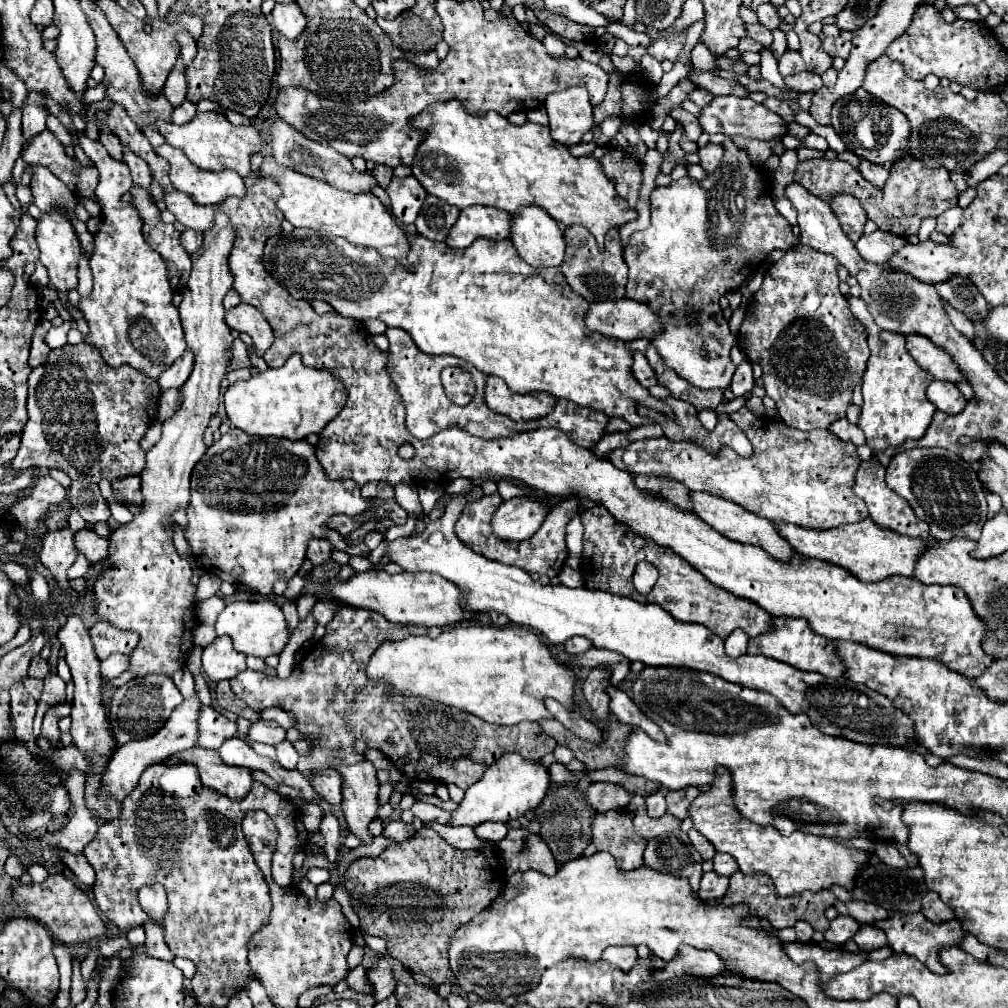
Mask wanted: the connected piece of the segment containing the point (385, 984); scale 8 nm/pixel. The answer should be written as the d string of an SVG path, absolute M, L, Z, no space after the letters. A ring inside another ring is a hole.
M380 960L370 970L370 982L376 988L376 1000L386 1000L392 994L394 986L396 986L396 980L394 980L394 974L392 974L390 964L384 962L384 960Z

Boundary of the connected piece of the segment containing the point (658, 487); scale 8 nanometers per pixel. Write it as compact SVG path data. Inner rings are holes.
M634 476L634 480L636 480L638 488L648 488L648 490L660 494L662 498L670 500L678 508L692 510L692 502L688 498L690 490L682 484L678 484L676 480L666 480L666 478L660 478L660 476Z

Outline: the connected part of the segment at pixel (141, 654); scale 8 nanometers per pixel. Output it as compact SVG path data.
M220 208L214 210L214 226L204 232L204 242L200 246L200 252L192 256L192 274L188 278L188 294L182 294L182 304L180 304L180 320L184 326L188 350L194 354L194 368L184 384L180 388L180 406L178 410L162 422L162 438L156 446L152 446L146 452L146 468L140 474L142 478L142 510L134 514L134 520L128 524L120 524L116 530L110 534L110 546L108 546L108 558L102 568L102 576L94 582L92 592L96 598L96 616L116 628L122 630L132 630L140 636L140 642L132 650L130 658L130 672L134 676L146 676L146 674L164 674L172 676L176 670L184 668L186 656L194 646L194 628L200 624L196 616L196 586L192 584L192 568L186 560L182 560L174 548L172 536L174 536L174 520L164 526L164 518L174 516L178 510L186 508L190 502L190 474L196 462L202 458L206 452L204 444L204 432L208 428L210 418L218 410L218 398L220 398L220 380L228 372L232 364L232 356L226 354L228 348L232 348L234 338L230 336L230 328L224 322L224 306L222 300L226 292L232 288L234 280L230 276L228 268L228 256L234 244L234 230L230 226L228 214L220 212Z

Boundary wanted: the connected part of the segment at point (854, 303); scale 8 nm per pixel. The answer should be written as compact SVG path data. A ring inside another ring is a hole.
M850 298L848 302L852 314L868 330L868 346L872 352L862 378L864 404L858 420L858 428L862 428L866 434L868 448L878 454L878 452L884 452L888 444L902 446L906 440L920 440L930 426L932 414L936 412L934 404L928 402L926 398L926 388L934 378L912 360L912 356L904 346L902 334L894 334L877 326L864 300Z

